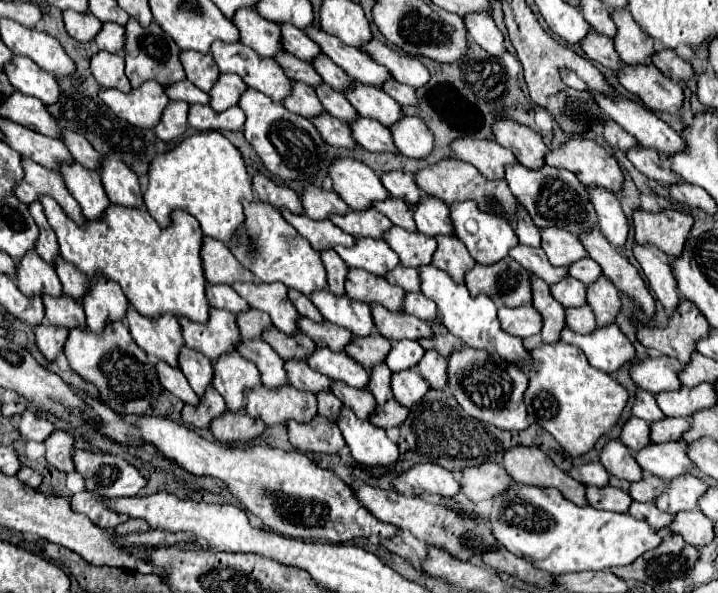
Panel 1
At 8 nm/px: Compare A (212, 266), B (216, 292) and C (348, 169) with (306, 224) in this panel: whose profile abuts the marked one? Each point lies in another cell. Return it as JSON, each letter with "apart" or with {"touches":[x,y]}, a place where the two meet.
{"A":"apart","B":"apart","C":"apart"}

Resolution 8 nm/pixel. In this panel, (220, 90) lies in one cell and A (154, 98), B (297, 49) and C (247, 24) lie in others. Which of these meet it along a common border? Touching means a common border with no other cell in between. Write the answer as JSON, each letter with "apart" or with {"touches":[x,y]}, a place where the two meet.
{"A":"apart","B":"apart","C":"apart"}

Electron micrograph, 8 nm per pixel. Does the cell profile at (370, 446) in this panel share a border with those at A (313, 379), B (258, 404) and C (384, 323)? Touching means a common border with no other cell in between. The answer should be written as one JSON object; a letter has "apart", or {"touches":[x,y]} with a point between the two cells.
{"A":"apart","B":"apart","C":"apart"}

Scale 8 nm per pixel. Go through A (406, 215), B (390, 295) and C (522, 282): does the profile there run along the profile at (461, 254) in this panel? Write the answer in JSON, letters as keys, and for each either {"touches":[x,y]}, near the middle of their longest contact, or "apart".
{"A":"apart","B":"apart","C":{"touches":[467,272]}}

